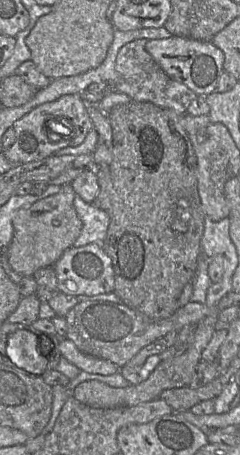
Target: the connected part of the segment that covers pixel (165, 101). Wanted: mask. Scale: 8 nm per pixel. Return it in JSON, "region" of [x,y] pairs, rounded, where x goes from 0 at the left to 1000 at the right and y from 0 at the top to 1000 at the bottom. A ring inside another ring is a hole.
{"region":[[[567,86],[513,99],[488,119],[479,174],[463,180],[458,193],[442,191],[442,198],[413,204],[383,204],[358,196],[325,207],[342,222],[404,231],[442,207],[492,202],[533,209],[558,222],[625,224],[679,237],[717,240],[750,253],[779,251],[783,233],[821,209],[675,154],[608,112],[613,90],[608,86]]]}

